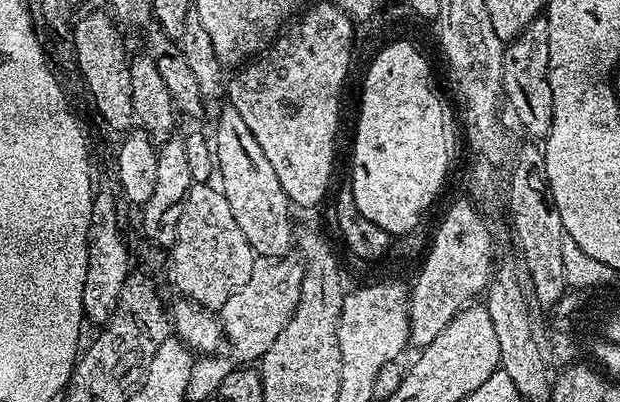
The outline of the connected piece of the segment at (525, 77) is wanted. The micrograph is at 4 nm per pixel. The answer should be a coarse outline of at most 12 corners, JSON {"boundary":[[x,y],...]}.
{"boundary":[[547,22],[503,51],[503,92],[528,138],[553,123]]}

